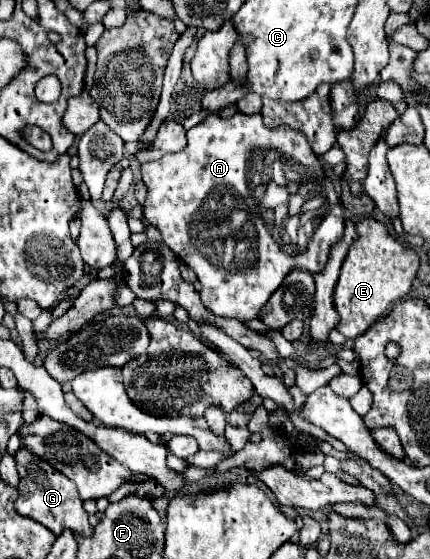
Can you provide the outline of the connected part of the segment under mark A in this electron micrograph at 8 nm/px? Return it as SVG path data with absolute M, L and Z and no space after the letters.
M237 112L235 116L230 118L222 118L218 114L209 115L203 122L199 122L193 128L187 130L187 146L181 152L165 154L161 160L143 164L143 182L147 186L147 200L145 200L143 216L161 232L163 242L197 274L197 278L203 286L201 292L199 292L203 304L215 316L229 316L229 318L237 318L241 322L251 320L251 318L259 318L261 306L281 286L283 278L293 268L307 270L311 274L321 272L325 268L327 260L329 260L331 246L341 240L343 228L345 228L343 206L339 206L337 192L335 192L331 180L327 178L327 174L323 172L319 158L313 156L313 152L309 152L309 142L305 140L305 136L301 136L301 132L293 132L291 128L275 128L275 130L265 128L261 114L249 116L249 114Z

